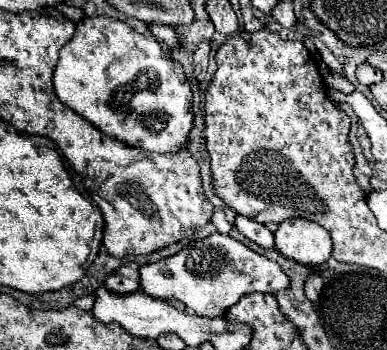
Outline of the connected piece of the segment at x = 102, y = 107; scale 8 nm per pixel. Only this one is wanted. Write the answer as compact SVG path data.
M82 17L76 23L72 39L60 49L60 59L54 69L54 91L58 99L78 115L96 125L104 135L120 139L132 147L150 153L174 153L188 143L192 129L192 91L180 63L152 35L142 35L120 19L112 17Z

